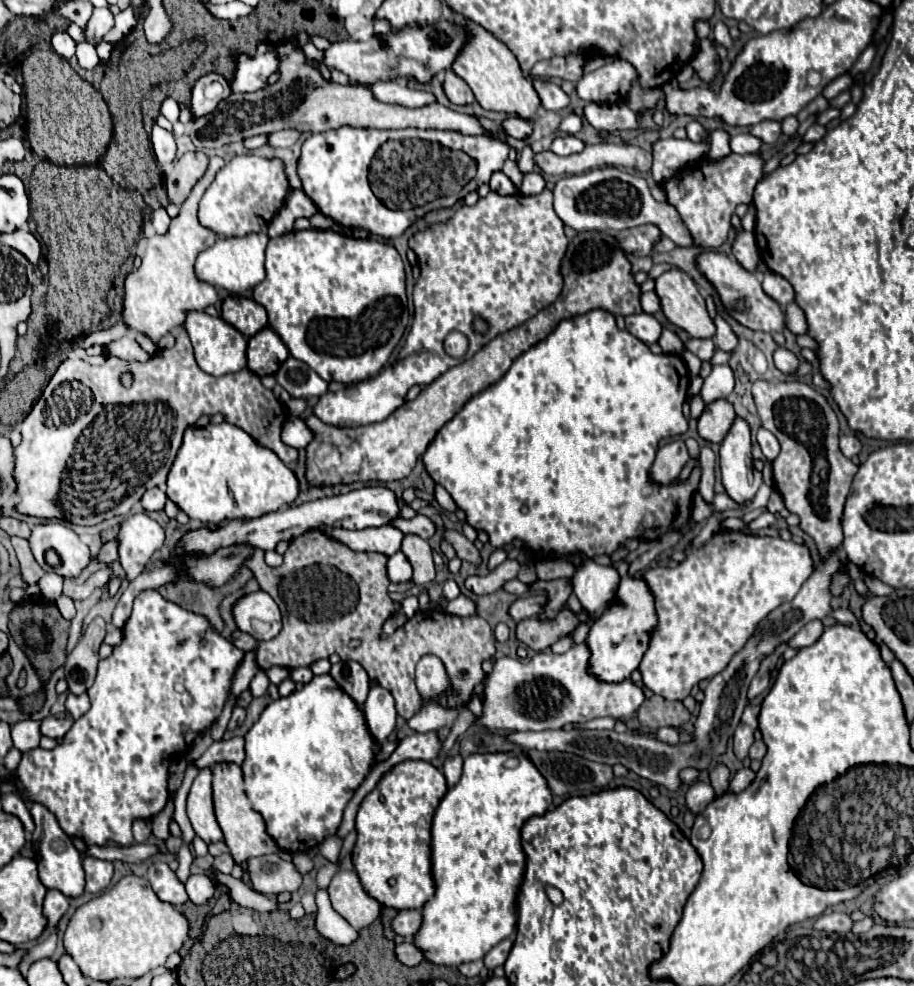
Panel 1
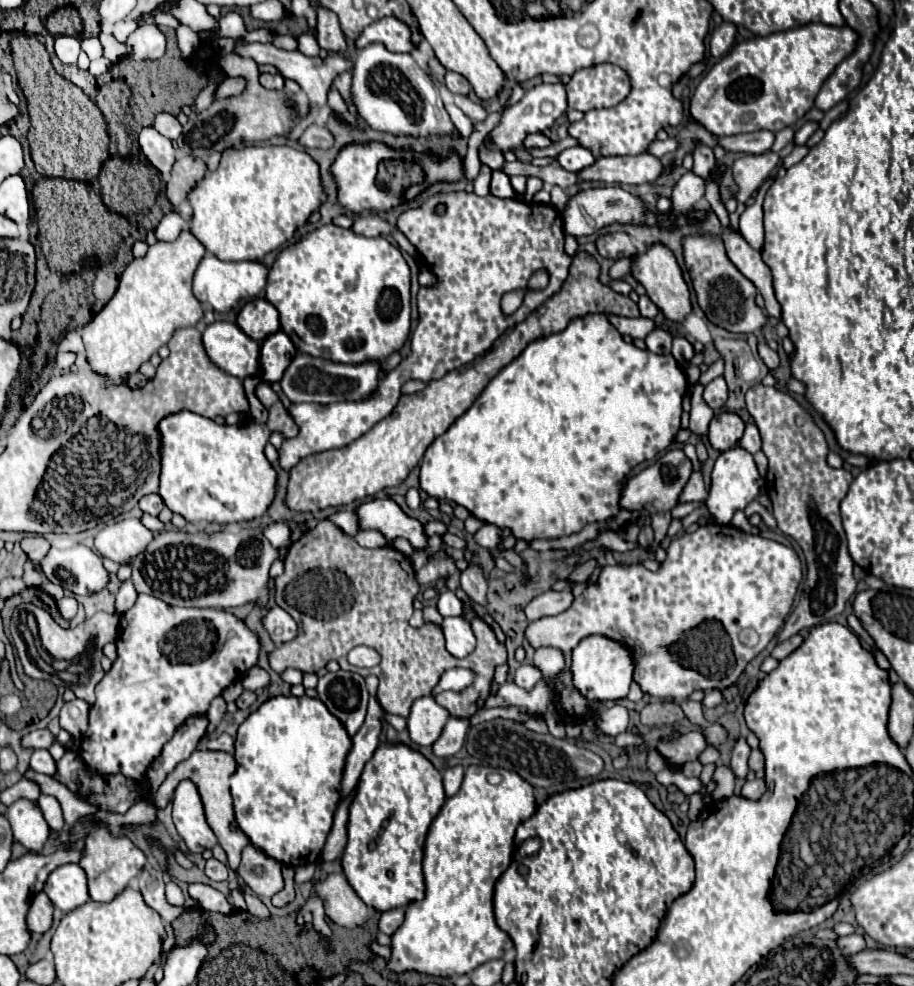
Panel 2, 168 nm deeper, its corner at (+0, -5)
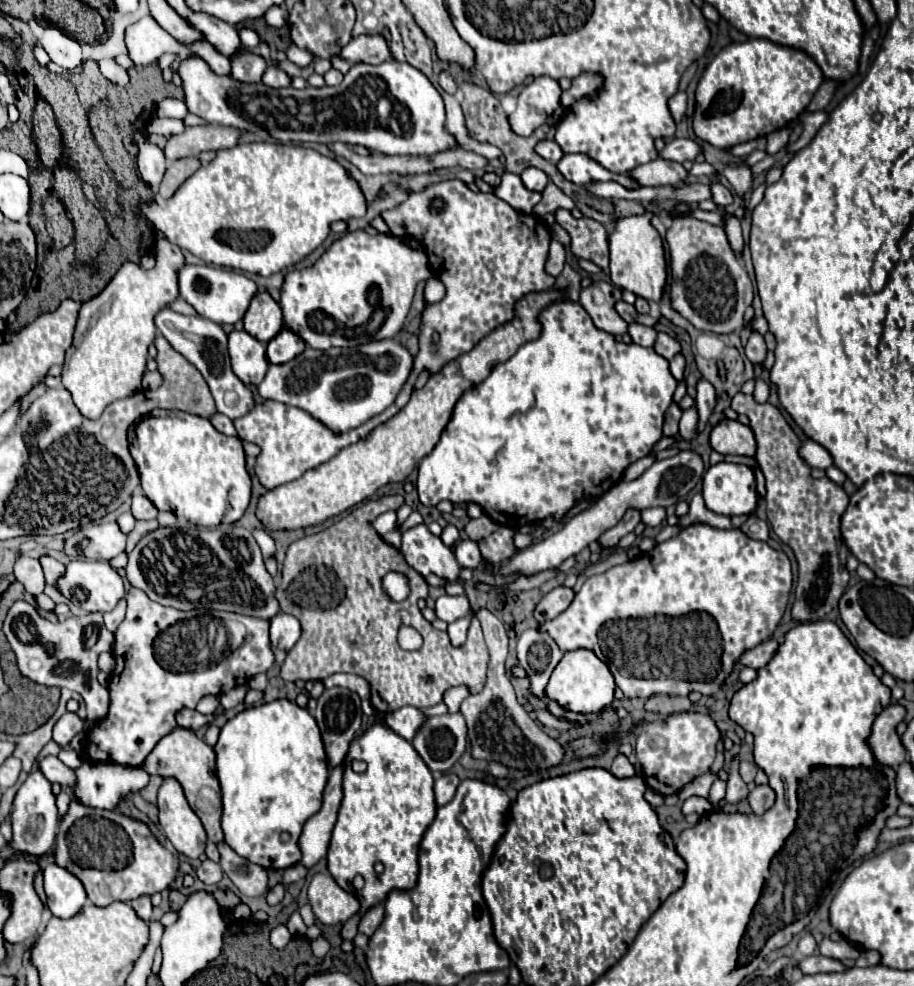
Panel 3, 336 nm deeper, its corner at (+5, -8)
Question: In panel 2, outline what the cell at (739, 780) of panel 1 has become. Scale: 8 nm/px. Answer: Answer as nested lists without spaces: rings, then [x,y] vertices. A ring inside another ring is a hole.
[[[746,780],[744,786],[742,786],[742,796],[744,798],[750,798],[750,800],[758,800],[762,794],[764,794],[766,786],[764,786],[764,780]]]

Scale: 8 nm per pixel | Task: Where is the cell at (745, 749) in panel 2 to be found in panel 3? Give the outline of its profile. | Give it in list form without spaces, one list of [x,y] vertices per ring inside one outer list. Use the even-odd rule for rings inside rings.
[[[733,759],[729,779],[727,779],[727,797],[725,797],[727,803],[739,803],[741,799],[747,799],[747,795],[749,795],[749,787],[743,783],[743,779],[737,771],[737,765],[739,765],[739,759]]]

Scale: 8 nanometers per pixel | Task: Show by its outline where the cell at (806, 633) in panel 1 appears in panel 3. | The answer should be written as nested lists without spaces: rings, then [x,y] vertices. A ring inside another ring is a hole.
[[[769,639],[753,649],[747,649],[741,657],[739,657],[739,663],[745,665],[745,667],[753,667],[753,669],[759,669],[763,665],[769,663],[769,659],[773,657],[773,653],[777,651],[777,641],[775,639]]]

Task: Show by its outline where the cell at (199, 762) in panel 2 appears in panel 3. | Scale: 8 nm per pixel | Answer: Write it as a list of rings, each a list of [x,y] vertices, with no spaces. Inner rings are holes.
[[[177,725],[171,733],[167,733],[165,737],[159,739],[159,743],[145,757],[141,767],[147,773],[155,773],[155,775],[161,775],[161,777],[175,777],[181,783],[191,809],[201,819],[201,823],[207,831],[207,837],[213,843],[223,841],[221,791],[219,791],[219,781],[215,777],[215,751],[213,751],[213,747],[209,747],[203,739],[199,739],[191,729],[185,729],[185,727]]]

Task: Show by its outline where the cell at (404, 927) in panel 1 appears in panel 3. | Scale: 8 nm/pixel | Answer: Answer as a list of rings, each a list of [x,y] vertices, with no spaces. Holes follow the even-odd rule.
[[[383,903],[379,905],[373,905],[371,909],[367,909],[359,921],[359,933],[365,933],[367,937],[373,935],[373,931],[377,929],[377,925],[381,925],[383,921],[383,915],[385,915],[385,909],[383,909]]]

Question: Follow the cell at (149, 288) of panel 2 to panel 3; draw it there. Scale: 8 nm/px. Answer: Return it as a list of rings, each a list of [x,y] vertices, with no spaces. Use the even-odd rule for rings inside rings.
[[[167,239],[157,241],[154,256],[156,264],[149,271],[135,263],[123,263],[107,287],[81,307],[73,345],[65,353],[61,385],[71,393],[73,403],[87,419],[97,419],[115,399],[141,391],[147,347],[155,339],[153,317],[179,297],[177,269],[185,265],[181,249]]]

